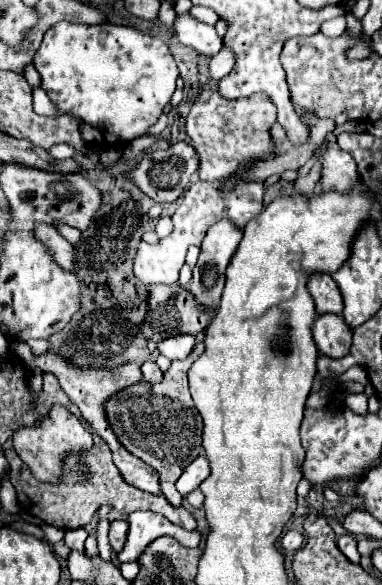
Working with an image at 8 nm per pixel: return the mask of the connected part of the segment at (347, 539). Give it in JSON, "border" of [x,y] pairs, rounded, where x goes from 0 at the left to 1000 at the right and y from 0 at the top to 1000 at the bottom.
{"border":[[[916,913],[890,916],[890,920],[885,920],[885,937],[895,940],[895,947],[901,947],[916,961],[927,961],[927,964],[942,961],[942,947],[937,947],[937,940],[932,940],[932,920],[927,920],[927,916],[916,916]]]}

